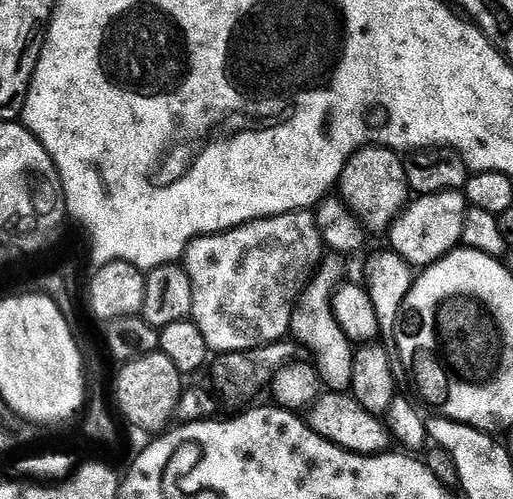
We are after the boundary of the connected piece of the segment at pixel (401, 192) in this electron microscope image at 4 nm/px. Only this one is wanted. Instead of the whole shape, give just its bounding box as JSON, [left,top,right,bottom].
[340,145,411,231]

